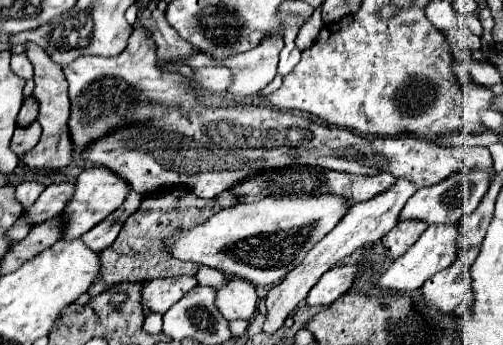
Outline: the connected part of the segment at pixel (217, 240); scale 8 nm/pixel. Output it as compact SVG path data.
M335 194L263 198L251 204L241 202L217 212L193 230L177 232L167 244L171 254L179 260L207 264L225 274L249 280L255 286L271 286L285 278L307 252L339 224L349 208L347 198L335 198Z

